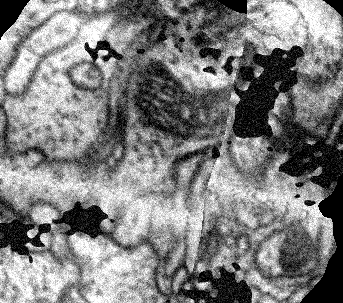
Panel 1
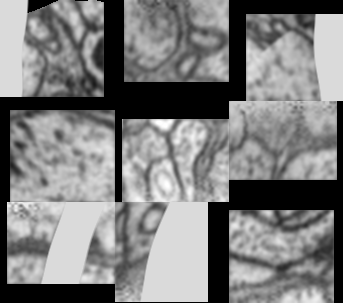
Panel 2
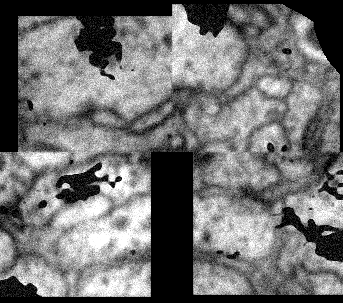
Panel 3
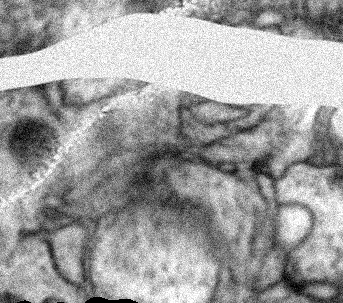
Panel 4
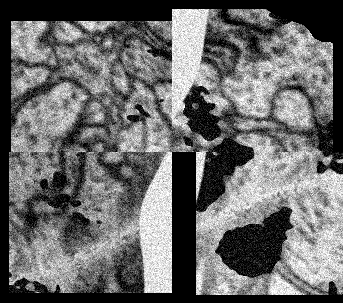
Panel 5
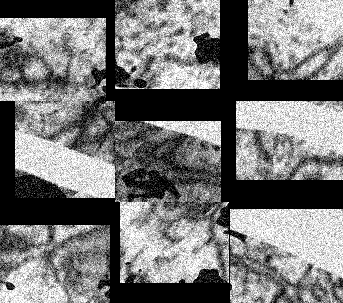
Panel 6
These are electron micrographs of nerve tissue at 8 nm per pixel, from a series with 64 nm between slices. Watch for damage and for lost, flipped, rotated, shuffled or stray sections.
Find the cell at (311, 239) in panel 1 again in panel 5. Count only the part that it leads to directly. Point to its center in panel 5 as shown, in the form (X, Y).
(20, 81)

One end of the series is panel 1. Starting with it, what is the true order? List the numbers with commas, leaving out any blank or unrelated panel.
1, 4, 5, 6, 2, 3

